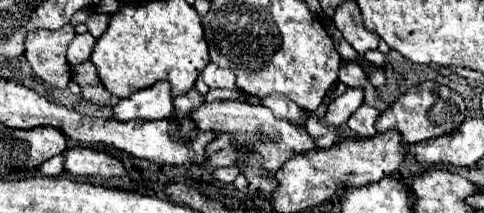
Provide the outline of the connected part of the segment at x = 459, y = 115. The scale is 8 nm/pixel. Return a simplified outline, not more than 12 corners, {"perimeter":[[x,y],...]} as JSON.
{"perimeter":[[435,81],[405,91],[381,111],[377,133],[405,143],[455,131],[465,103]]}

